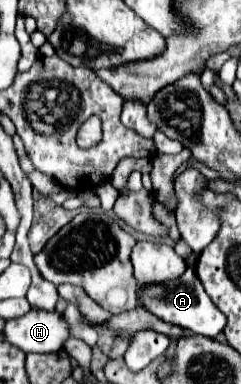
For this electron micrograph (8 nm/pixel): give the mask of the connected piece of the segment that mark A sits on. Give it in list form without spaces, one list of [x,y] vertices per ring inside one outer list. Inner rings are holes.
[[[187,269],[179,279],[173,279],[173,281],[167,281],[167,283],[145,285],[145,287],[141,287],[137,291],[137,297],[139,297],[139,303],[147,311],[157,315],[159,319],[169,321],[173,325],[179,325],[183,329],[189,329],[189,331],[193,331],[197,335],[215,337],[225,327],[225,315],[213,305],[213,301],[209,299],[205,289],[201,287],[201,281],[197,279],[193,269]]]

